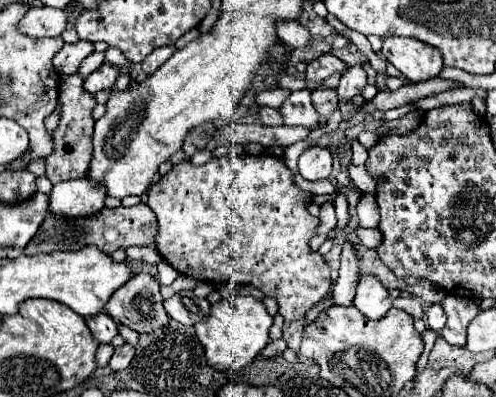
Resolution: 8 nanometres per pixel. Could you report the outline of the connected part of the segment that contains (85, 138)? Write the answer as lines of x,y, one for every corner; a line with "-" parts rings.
63,75
59,87
59,103
63,107
63,115
57,131
53,133
53,153
47,157
47,177
55,185
59,181
83,179
87,175
87,167
91,161
91,133
93,133
93,117
91,111
97,105
95,97
83,91
83,79
79,75

